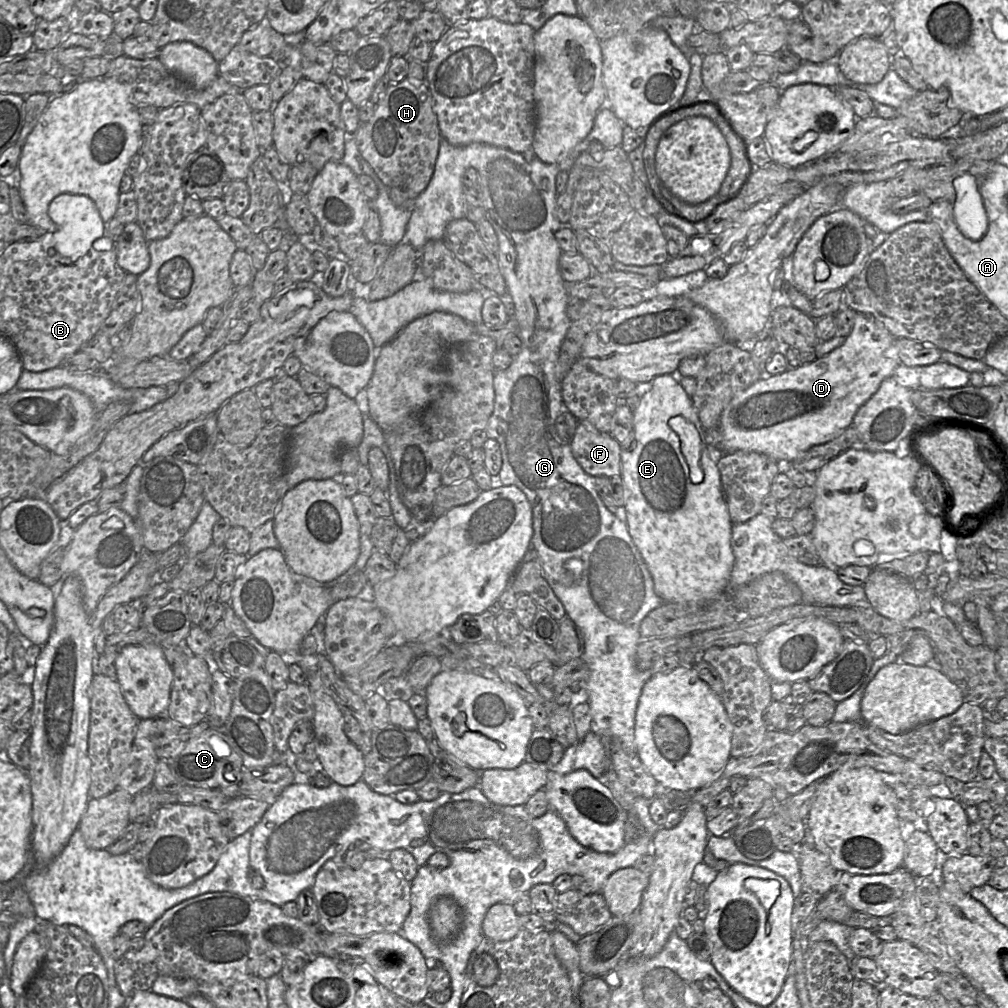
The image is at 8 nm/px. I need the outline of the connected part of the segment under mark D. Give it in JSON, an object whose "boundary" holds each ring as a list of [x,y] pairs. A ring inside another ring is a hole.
{"boundary":[[[858,313],[850,334],[841,346],[811,363],[760,379],[729,402],[721,414],[719,423],[722,452],[734,453],[739,450],[759,452],[776,461],[792,462],[809,448],[838,437],[846,428],[852,426],[857,410],[876,393],[882,381],[891,377],[895,368],[901,364],[899,360],[884,356],[884,352],[895,339],[879,321],[870,321]]]}

